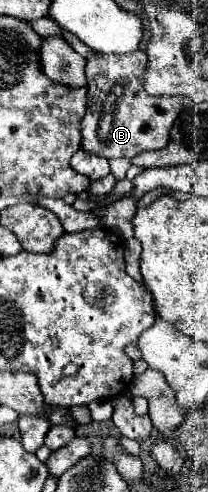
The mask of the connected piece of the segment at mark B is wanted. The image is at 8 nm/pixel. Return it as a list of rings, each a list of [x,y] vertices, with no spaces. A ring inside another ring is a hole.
[[[134,51],[130,55],[114,55],[114,53],[94,53],[88,57],[86,75],[88,75],[88,109],[82,119],[82,147],[90,153],[96,153],[106,159],[114,157],[128,157],[148,151],[148,149],[162,149],[168,143],[168,133],[182,111],[182,103],[176,97],[152,97],[142,87],[142,71],[146,67],[146,53]]]

